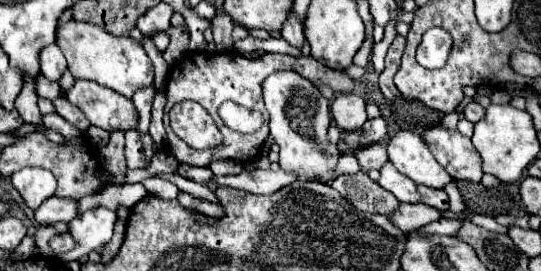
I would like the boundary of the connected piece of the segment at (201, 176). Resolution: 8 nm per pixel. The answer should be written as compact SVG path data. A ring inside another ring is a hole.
M181 164L177 174L181 174L183 178L189 178L201 186L207 186L207 182L211 178L215 178L215 174L209 170L209 168L195 168L195 166L189 166L189 164Z

